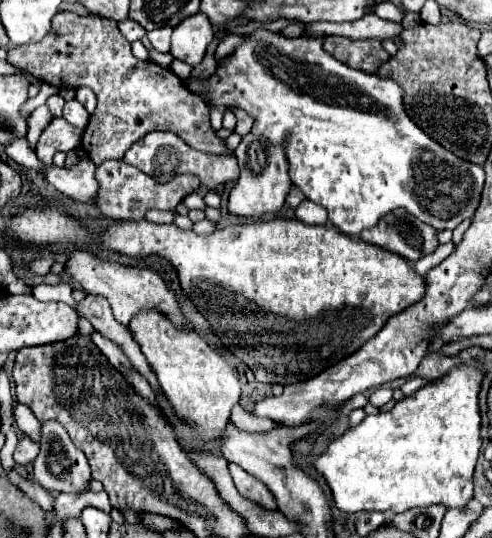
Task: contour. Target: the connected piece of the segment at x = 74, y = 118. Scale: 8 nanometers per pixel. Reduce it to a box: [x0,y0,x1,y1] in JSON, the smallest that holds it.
[63,100,91,130]

